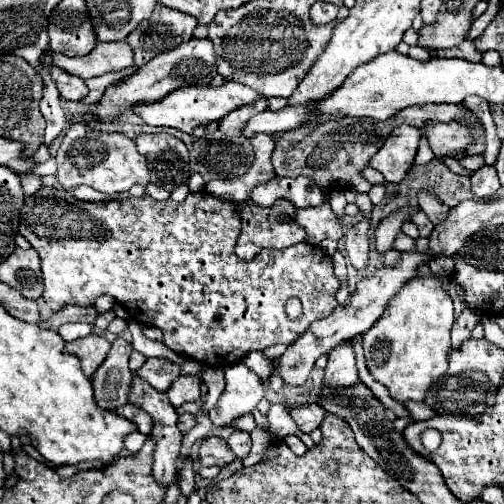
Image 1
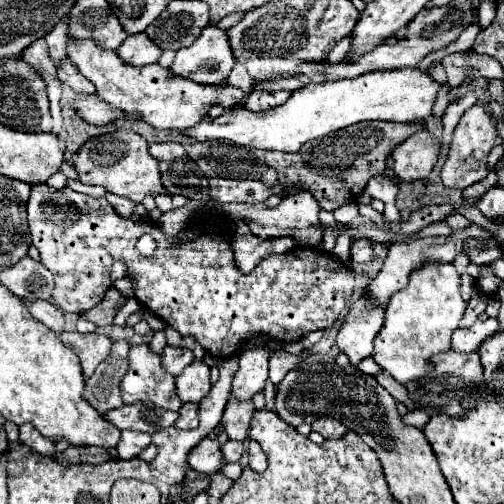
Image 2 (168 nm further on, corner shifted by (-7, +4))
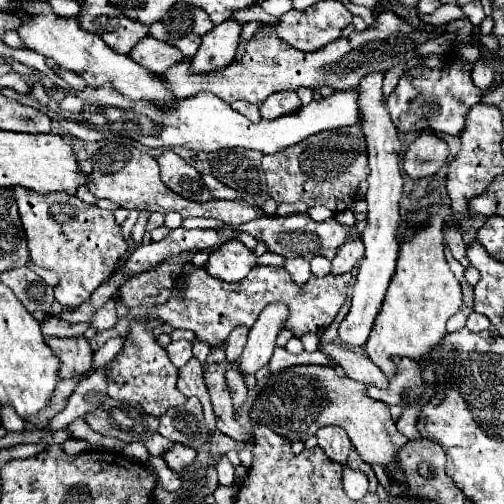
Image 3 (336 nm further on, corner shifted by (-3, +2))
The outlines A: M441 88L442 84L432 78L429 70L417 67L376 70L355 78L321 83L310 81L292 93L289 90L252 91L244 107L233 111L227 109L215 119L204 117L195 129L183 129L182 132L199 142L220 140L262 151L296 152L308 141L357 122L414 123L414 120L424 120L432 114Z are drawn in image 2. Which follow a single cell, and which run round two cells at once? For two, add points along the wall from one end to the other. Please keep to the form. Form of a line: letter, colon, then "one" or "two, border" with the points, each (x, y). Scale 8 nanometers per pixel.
A: two, border (291, 93), (282, 103), (268, 109), (249, 111), (243, 107)

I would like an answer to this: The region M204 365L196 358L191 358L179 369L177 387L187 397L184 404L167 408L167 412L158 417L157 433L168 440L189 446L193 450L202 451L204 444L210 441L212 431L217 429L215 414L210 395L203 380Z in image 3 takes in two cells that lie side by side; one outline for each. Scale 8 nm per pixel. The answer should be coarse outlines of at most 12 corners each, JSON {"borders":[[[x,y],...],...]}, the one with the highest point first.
{"borders":[[[191,358],[179,369],[177,387],[196,397],[210,431],[217,429],[204,365]],[[196,397],[168,407],[157,433],[197,451],[212,437]]]}

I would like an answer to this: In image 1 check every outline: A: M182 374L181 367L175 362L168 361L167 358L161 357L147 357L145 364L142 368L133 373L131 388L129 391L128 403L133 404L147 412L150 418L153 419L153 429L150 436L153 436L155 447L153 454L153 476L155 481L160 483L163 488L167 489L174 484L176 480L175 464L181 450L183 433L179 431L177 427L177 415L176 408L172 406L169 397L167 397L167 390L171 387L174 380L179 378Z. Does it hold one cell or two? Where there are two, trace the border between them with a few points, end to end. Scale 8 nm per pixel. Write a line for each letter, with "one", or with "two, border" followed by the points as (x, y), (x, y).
A: two, border (135, 373), (138, 373), (155, 389), (166, 393)

